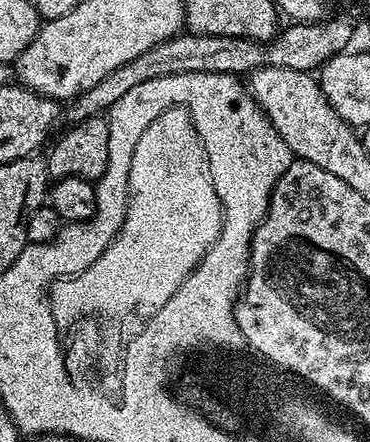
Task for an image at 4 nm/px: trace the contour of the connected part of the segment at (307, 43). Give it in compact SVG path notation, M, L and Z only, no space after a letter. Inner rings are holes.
M341 20L338 24L329 23L314 22L312 24L302 24L293 22L288 25L290 28L286 30L285 36L283 32L283 34L268 42L248 40L247 38L231 38L230 36L196 36L195 33L186 31L184 34L175 35L170 40L164 40L147 50L143 50L143 54L139 54L139 58L131 58L131 62L111 70L111 74L107 74L107 78L103 78L103 82L95 82L95 86L91 86L91 90L81 92L73 97L72 100L68 101L66 108L69 109L66 112L64 109L64 119L66 116L69 122L76 122L108 113L109 108L115 106L115 102L119 102L119 98L123 98L123 94L127 94L127 90L132 90L134 86L139 86L142 82L149 82L151 78L163 78L167 74L185 74L187 72L248 74L256 68L265 67L266 64L279 66L280 68L290 68L291 70L313 72L320 69L322 64L326 64L332 56L338 56L338 54L346 51L352 45L349 44L353 40L353 24L351 21Z

